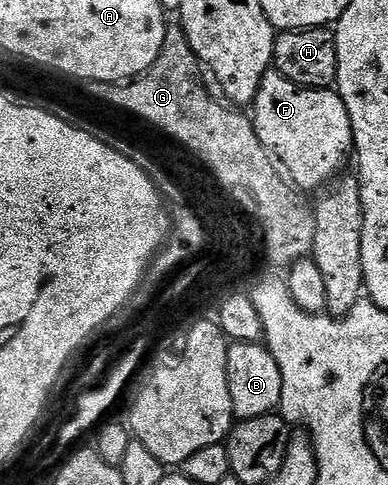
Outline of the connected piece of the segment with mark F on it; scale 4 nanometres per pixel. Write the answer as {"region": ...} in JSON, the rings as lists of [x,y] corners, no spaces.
{"region":[[[276,70],[263,78],[251,105],[251,119],[259,142],[275,153],[288,179],[301,190],[328,184],[353,148],[351,118],[340,94],[333,88],[304,88]]]}

